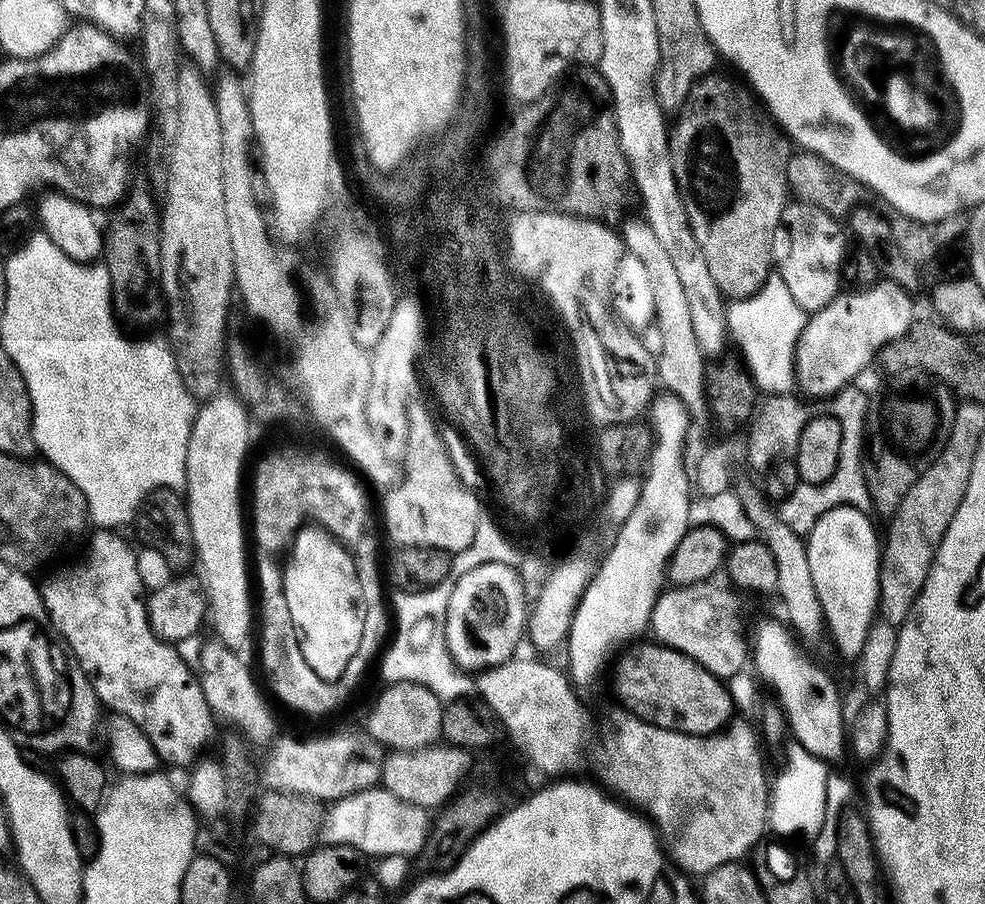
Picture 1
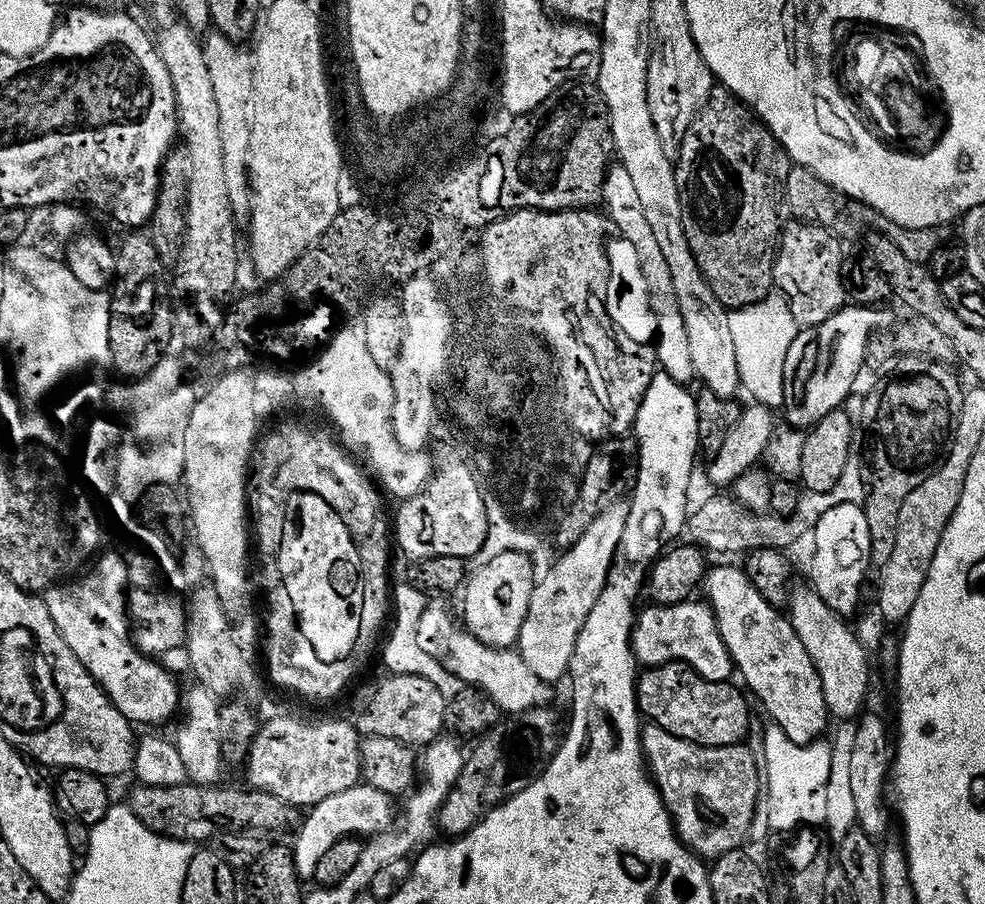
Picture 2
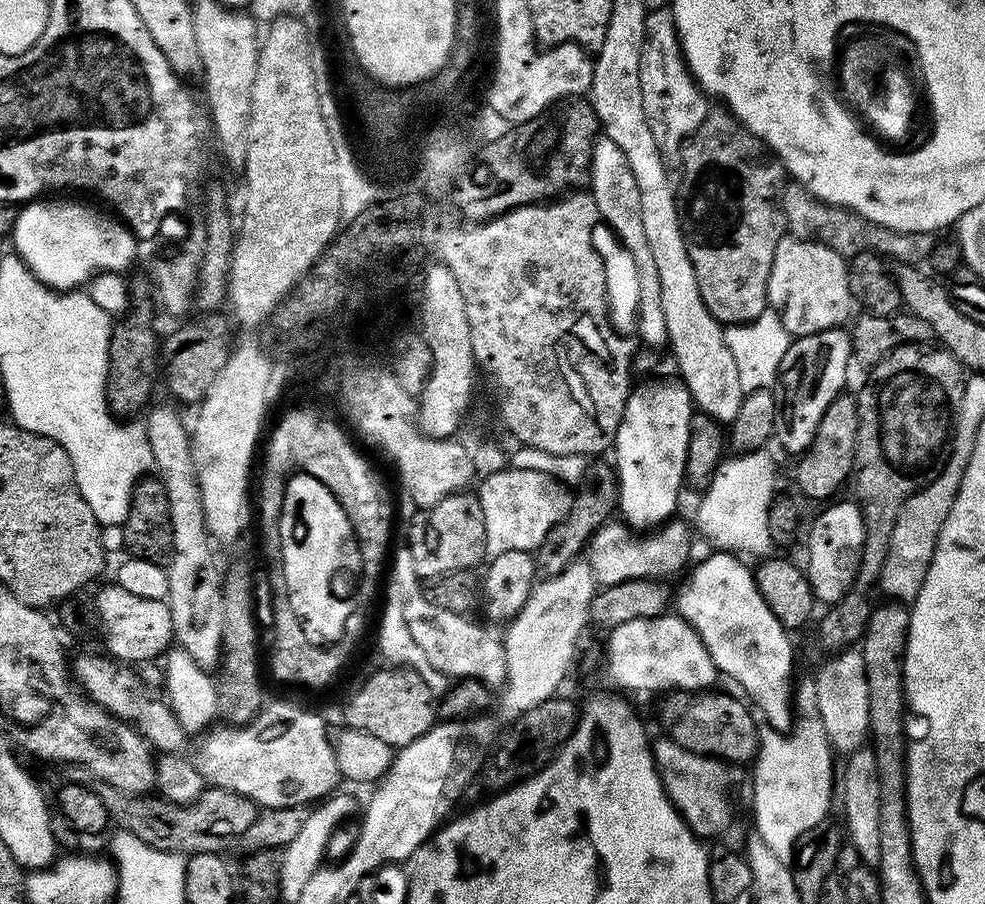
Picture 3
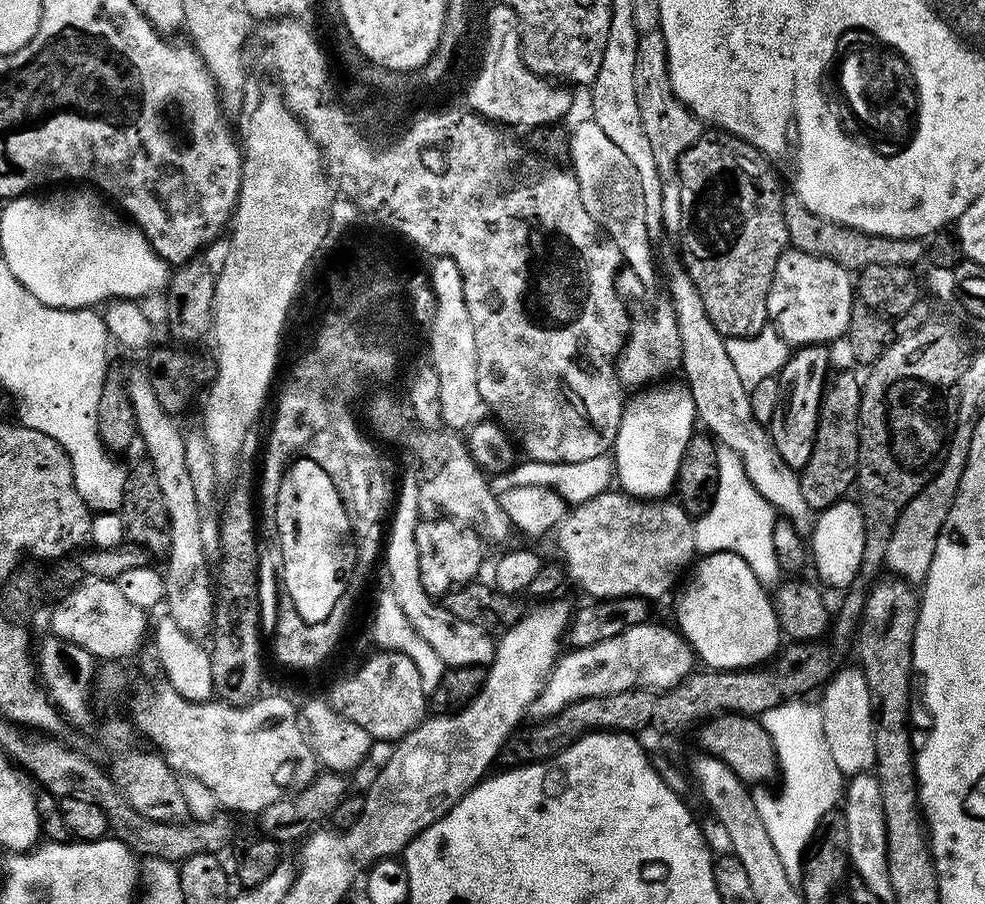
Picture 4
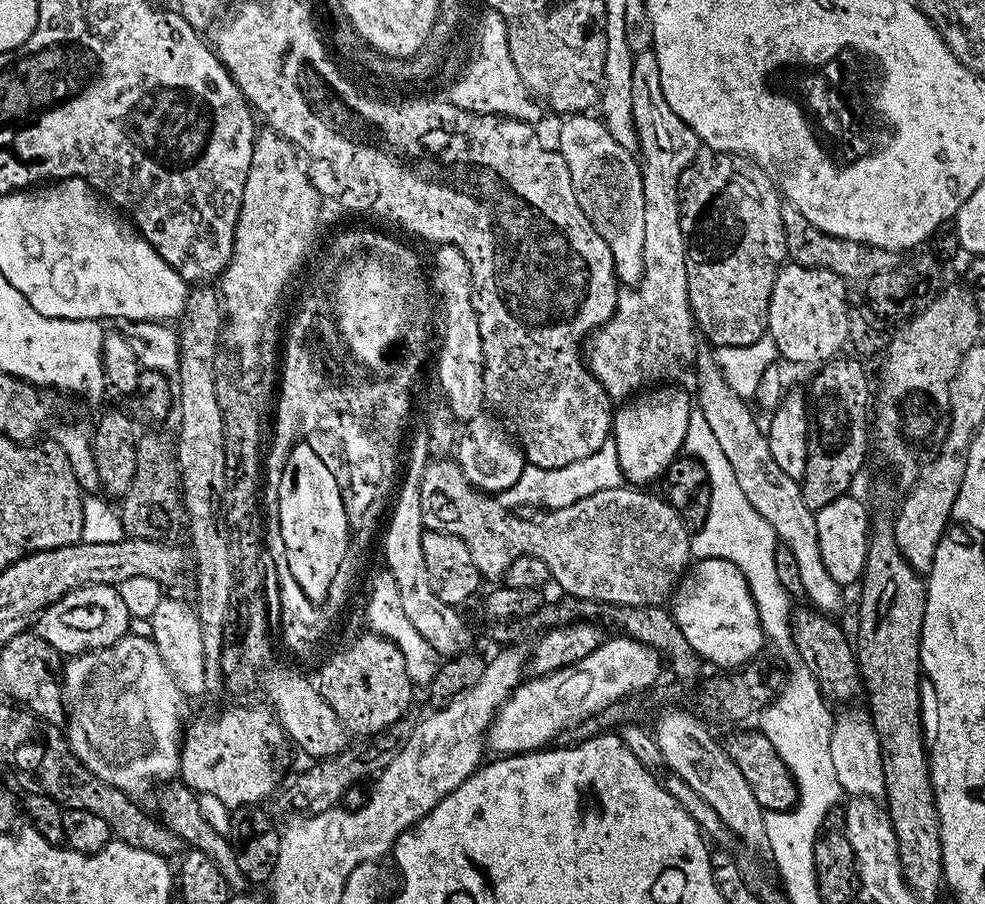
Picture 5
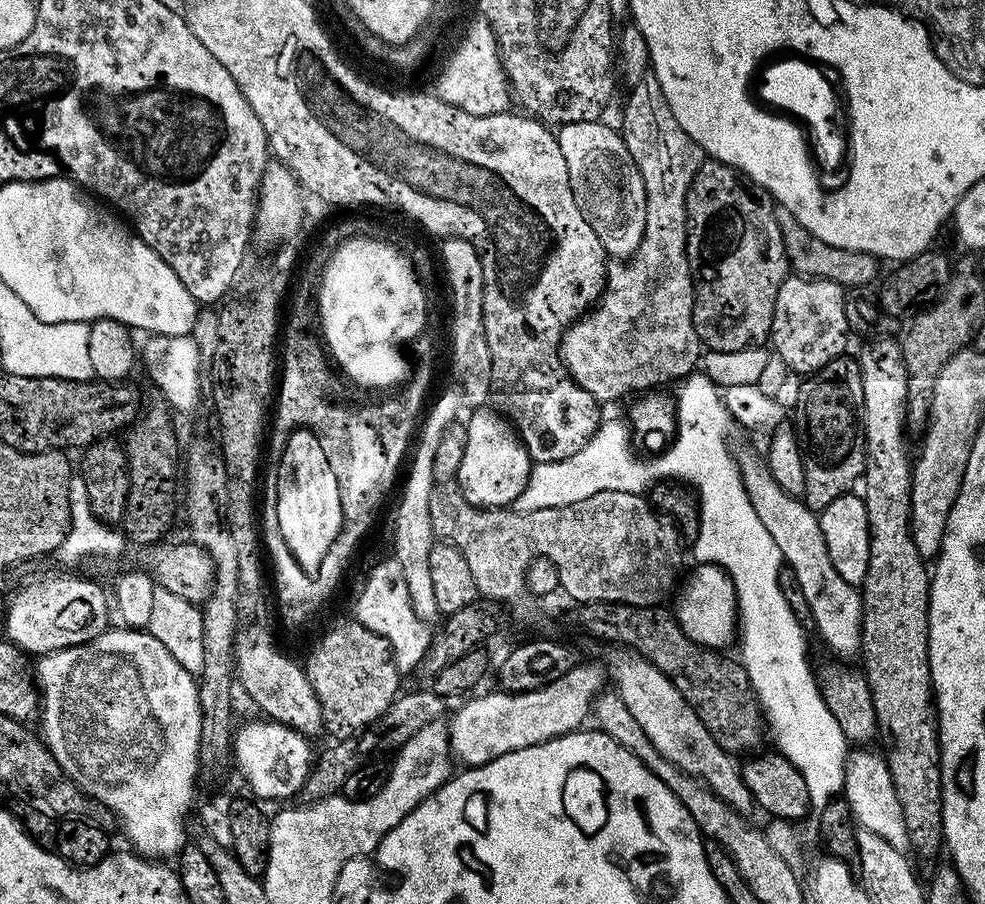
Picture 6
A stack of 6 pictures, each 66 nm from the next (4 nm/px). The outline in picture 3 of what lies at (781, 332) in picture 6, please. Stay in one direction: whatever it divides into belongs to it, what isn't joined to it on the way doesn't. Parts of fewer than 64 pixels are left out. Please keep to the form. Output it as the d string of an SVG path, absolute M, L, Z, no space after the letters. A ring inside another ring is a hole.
M791 234L780 239L778 250L774 250L774 266L770 266L768 302L780 313L792 338L818 334L849 323L854 301L848 281L848 266L847 259L817 240L800 240Z

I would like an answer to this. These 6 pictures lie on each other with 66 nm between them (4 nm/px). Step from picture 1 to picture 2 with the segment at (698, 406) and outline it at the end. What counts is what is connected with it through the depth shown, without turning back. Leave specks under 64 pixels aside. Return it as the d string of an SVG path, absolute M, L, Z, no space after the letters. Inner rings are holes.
M616 162L609 167L603 176L604 199L603 211L607 219L617 228L621 237L629 240L638 252L638 259L645 272L649 287L650 306L656 316L656 335L654 347L656 350L657 365L670 374L675 381L686 384L694 376L693 363L690 362L689 343L686 339L685 323L682 322L680 311L676 305L676 295L672 289L672 279L666 266L666 258L662 258L662 249L654 238L654 230L650 230L650 222L646 222L646 214L642 210L642 202L638 199L634 181L631 180L626 166ZM605 208L605 209L604 209ZM608 211L608 212L607 212ZM612 219L612 220L611 220Z

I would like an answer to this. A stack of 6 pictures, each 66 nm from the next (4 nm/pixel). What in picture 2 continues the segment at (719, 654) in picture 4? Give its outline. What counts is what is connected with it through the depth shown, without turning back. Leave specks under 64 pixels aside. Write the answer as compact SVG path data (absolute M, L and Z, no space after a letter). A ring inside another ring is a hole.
M728 564L722 565L721 568L709 567L702 581L702 592L708 595L707 603L714 614L720 637L730 654L735 671L738 676L740 672L741 678L748 683L747 691L760 699L760 704L768 711L769 718L780 727L779 735L791 744L801 746L823 737L820 735L823 734L828 720L830 721L830 713L823 698L822 682L819 680L814 662L810 660L805 647L798 640L798 634L792 629L787 615L781 614L764 601L743 567L731 568Z

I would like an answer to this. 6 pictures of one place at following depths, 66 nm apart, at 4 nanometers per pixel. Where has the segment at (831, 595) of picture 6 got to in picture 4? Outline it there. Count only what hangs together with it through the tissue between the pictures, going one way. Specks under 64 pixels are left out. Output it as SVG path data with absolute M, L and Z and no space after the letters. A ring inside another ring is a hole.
M679 271L668 280L667 299L678 318L678 338L682 338L680 362L685 376L683 379L694 398L699 423L704 423L704 428L721 445L724 443L733 452L731 455L744 467L746 478L754 486L754 490L758 490L758 494L762 494L762 498L766 498L766 502L783 519L789 520L801 534L807 533L810 528L810 509L806 506L806 498L802 498L797 469L782 462L772 441L771 431L755 420L751 412L749 391L742 386L741 379L734 370L734 364L724 345L725 337L714 330L714 322L710 322L706 306L702 306L702 298L698 298L698 290L687 271Z

